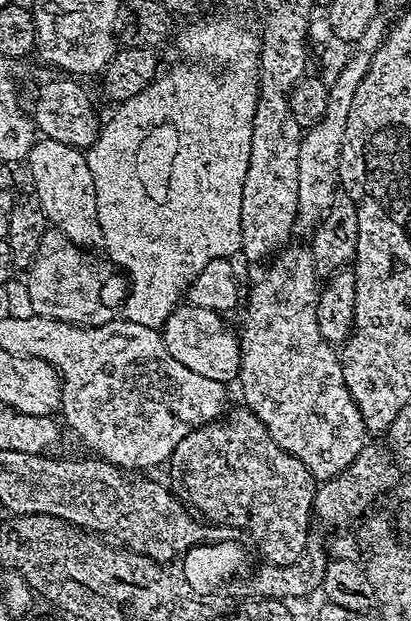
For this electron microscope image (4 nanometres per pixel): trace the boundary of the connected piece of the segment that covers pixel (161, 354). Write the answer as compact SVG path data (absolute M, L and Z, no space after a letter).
M30 315L29 333L33 335L35 341L40 345L42 353L49 354L49 363L53 368L59 369L68 377L64 393L62 395L62 411L69 427L76 433L80 433L83 439L94 446L95 454L102 459L113 463L119 468L133 469L132 467L154 467L160 463L165 464L175 449L176 444L184 439L184 436L190 434L192 430L198 429L201 425L206 425L210 421L217 420L225 410L226 401L225 382L208 378L200 375L196 370L187 367L182 361L172 356L166 341L161 332L151 324L140 323L125 317L112 319L100 325L74 325L71 321L55 316L37 316Z

